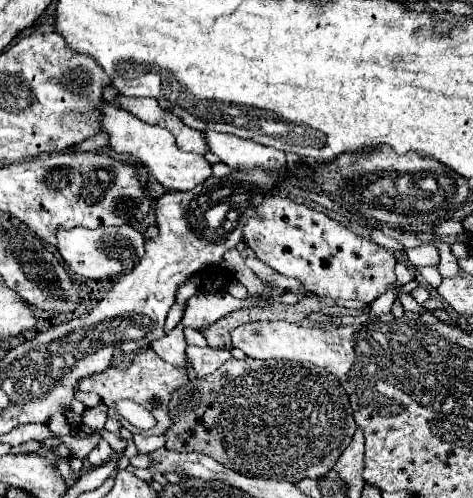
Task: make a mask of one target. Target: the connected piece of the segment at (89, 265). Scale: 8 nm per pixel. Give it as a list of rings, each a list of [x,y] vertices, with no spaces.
[[[118,226],[118,228],[100,228],[100,230],[58,230],[58,252],[70,270],[84,278],[94,280],[108,280],[120,274],[128,274],[144,254],[146,238],[132,226]]]

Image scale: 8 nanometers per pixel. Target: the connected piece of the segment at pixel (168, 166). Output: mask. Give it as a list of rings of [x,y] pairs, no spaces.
[[[108,102],[102,104],[102,116],[104,116],[102,132],[110,134],[108,148],[118,154],[126,154],[128,158],[134,158],[138,162],[144,162],[142,168],[148,174],[156,176],[156,180],[160,184],[164,184],[166,190],[186,192],[186,190],[192,190],[198,184],[206,182],[212,176],[212,168],[206,162],[206,158],[178,148],[174,142],[174,136],[168,130],[164,130],[160,126],[148,126],[148,124],[140,122],[136,116],[132,116],[130,112],[126,112],[122,108],[114,108]]]

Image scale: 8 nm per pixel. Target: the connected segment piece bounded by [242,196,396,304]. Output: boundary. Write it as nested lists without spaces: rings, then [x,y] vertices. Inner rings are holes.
[[[266,196],[246,222],[242,236],[262,262],[278,274],[300,280],[310,294],[370,304],[396,282],[396,258],[392,252],[290,198]]]

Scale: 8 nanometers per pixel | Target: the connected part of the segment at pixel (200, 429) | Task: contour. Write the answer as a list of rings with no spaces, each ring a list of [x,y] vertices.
[[[232,358],[216,372],[204,378],[188,380],[184,386],[174,390],[174,398],[170,398],[170,418],[174,418],[174,426],[170,426],[164,434],[168,450],[202,452],[244,476],[286,482],[318,478],[330,472],[356,432],[348,394],[334,374],[318,366],[302,366],[282,360]]]

